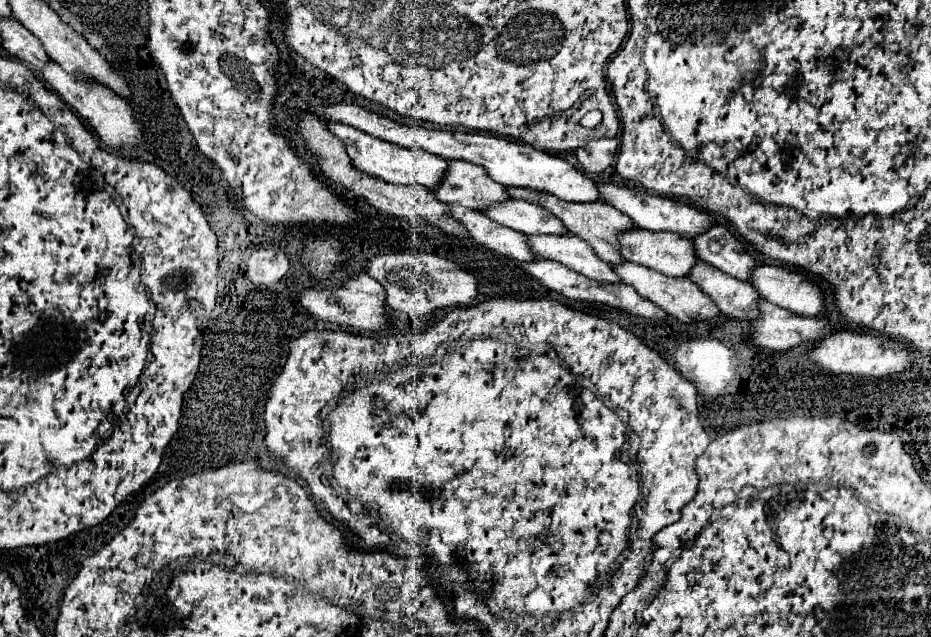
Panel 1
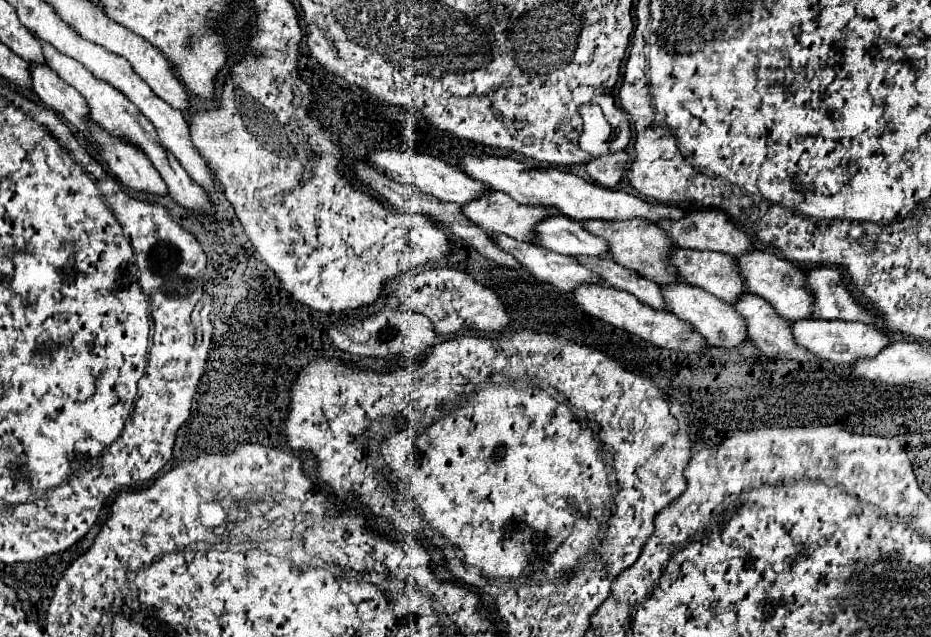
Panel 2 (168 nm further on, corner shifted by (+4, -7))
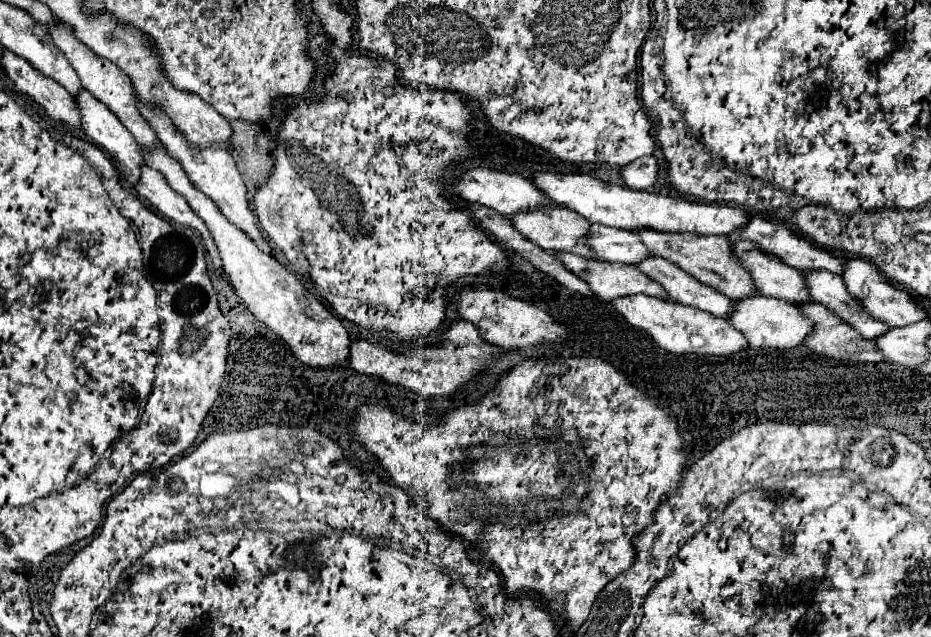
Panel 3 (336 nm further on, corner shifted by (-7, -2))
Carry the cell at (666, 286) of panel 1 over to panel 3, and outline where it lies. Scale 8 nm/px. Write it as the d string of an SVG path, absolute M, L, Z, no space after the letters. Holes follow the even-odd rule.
M768 296L738 300L738 306L734 314L728 318L728 322L748 338L750 348L780 348L780 350L796 348L804 342L806 334L812 332L812 320L804 318L804 314L796 310L796 306Z

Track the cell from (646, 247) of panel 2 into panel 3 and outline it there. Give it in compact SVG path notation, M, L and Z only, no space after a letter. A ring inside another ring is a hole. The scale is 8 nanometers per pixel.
M636 230L642 242L650 248L654 256L664 256L666 260L680 266L684 272L692 274L696 280L714 286L734 300L744 300L756 296L756 284L748 270L740 266L732 246L734 242L728 236L700 236L700 234L660 234L654 230Z

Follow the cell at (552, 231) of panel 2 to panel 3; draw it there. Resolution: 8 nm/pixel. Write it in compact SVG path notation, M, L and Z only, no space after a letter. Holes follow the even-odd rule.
M592 224L588 232L588 244L598 258L608 262L640 264L644 258L652 256L652 252L634 232L610 228L604 224Z

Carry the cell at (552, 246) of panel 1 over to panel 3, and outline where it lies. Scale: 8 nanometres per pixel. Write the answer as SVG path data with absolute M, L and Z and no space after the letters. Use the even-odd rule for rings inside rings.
M658 256L648 258L638 264L638 270L650 276L652 280L656 280L678 304L694 306L720 318L728 318L736 308L736 300L730 300L728 296L714 290L712 286L698 282L694 276L690 276L676 264L668 262L666 258L658 258Z

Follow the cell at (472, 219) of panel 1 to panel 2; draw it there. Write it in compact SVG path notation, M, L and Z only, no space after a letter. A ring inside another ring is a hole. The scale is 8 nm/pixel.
M493 235L493 241L503 251L513 253L527 273L535 275L539 281L553 283L561 291L571 291L581 283L601 283L593 271L579 265L573 257L553 253L533 243L521 243L517 239L509 239L507 235Z

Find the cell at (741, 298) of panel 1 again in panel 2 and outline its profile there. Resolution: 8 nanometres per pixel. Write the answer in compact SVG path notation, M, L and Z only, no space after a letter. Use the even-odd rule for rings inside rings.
M743 293L731 305L747 323L747 339L767 357L783 357L797 361L815 359L811 353L795 345L789 331L791 321L785 323L785 319L777 317L777 313L771 309L769 303L765 303L765 299Z

